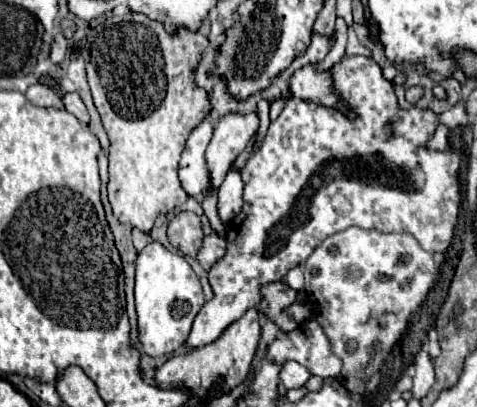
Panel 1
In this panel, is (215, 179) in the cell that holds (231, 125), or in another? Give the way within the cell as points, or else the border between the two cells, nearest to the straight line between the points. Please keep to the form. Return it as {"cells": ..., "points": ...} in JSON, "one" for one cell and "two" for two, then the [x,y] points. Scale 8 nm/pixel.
{"cells":"one","points":[[228,141]]}

